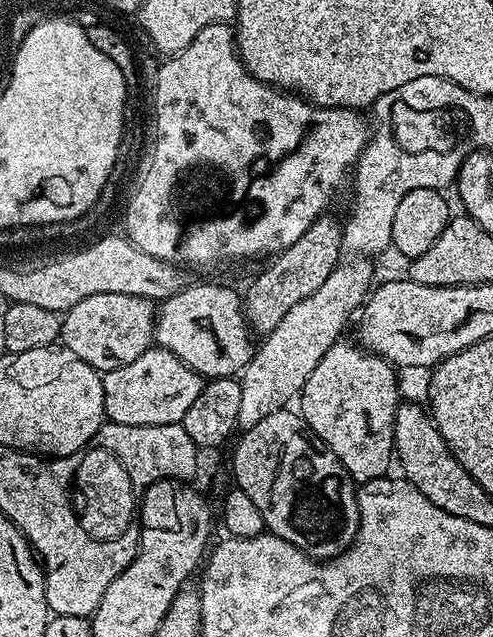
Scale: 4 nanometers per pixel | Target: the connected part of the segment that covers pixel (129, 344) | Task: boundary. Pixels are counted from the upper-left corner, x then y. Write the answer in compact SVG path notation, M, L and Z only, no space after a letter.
M92 293L92 297L76 301L61 320L61 346L76 353L80 361L88 361L92 369L105 373L128 365L128 361L136 361L154 343L156 303L128 293Z

